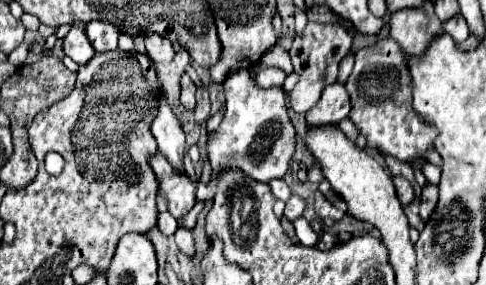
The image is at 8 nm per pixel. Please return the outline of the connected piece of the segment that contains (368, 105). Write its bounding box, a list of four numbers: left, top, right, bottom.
[345,38,437,162]

